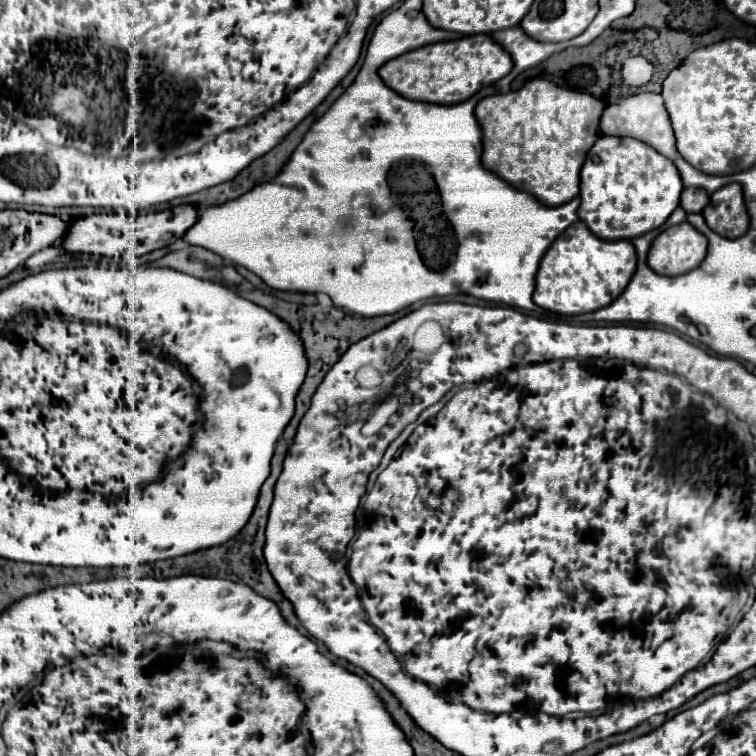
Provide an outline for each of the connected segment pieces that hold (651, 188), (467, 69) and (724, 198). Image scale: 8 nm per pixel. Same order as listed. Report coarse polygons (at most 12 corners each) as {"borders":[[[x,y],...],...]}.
{"borders":[[[600,137],[578,217],[606,241],[658,229],[680,203],[676,165]],[[490,35],[390,59],[382,81],[454,105],[496,83],[512,57]],[[742,187],[712,193],[702,217],[726,239],[742,237],[748,213]]]}

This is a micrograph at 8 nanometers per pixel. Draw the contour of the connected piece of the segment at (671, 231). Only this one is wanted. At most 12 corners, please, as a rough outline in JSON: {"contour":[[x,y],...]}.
{"contour":[[684,221],[654,239],[648,265],[682,275],[702,263],[706,237]]}

